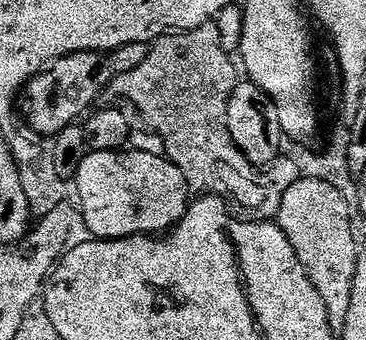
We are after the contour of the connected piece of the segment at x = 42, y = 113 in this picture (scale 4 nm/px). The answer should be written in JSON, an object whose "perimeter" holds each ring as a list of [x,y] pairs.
{"perimeter":[[[73,52],[55,60],[48,70],[34,76],[20,94],[20,114],[29,128],[40,136],[53,138],[83,117],[113,80],[114,69],[107,60],[99,52]]]}

